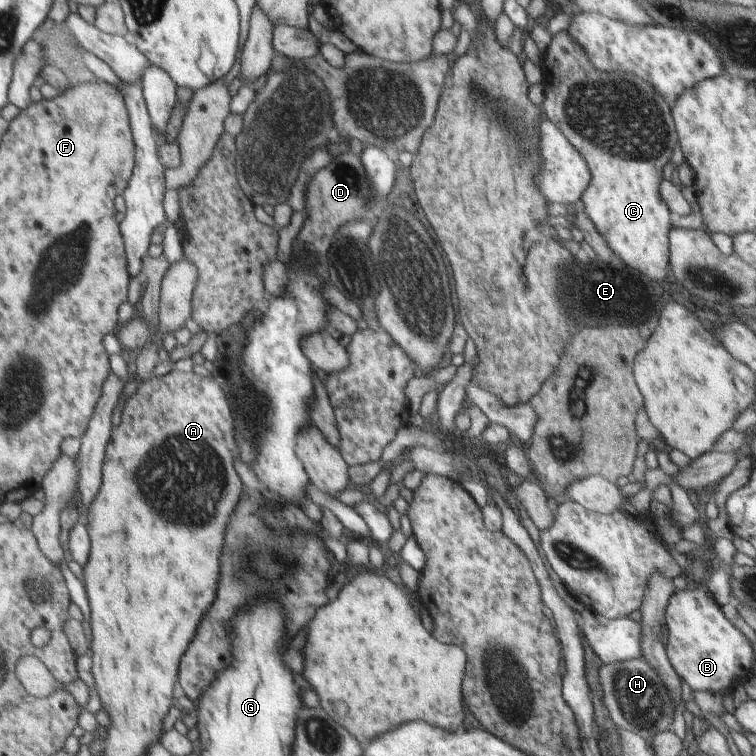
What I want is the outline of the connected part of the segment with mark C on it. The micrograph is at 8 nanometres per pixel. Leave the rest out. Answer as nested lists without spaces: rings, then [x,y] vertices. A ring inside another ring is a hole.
[[[565,32],[551,38],[542,54],[543,102],[540,104],[546,119],[555,124],[561,134],[573,144],[587,165],[590,179],[580,200],[584,212],[607,248],[629,268],[637,270],[651,280],[665,280],[669,268],[669,209],[659,193],[661,172],[673,154],[677,136],[673,119],[665,100],[653,90],[651,84],[643,82],[629,72],[599,72],[591,66],[589,58]]]

